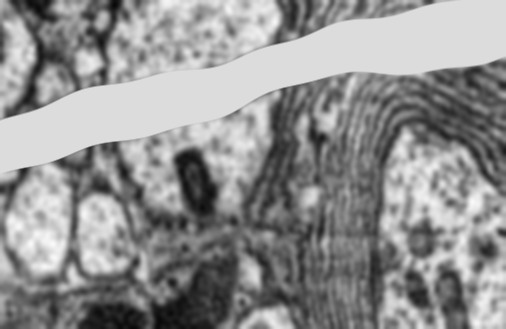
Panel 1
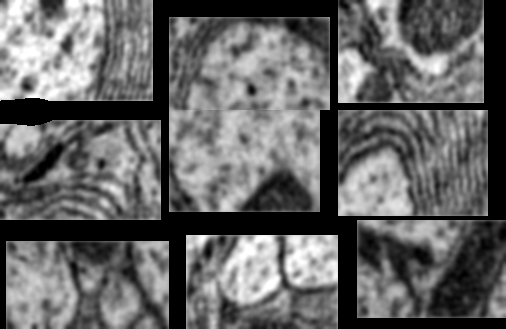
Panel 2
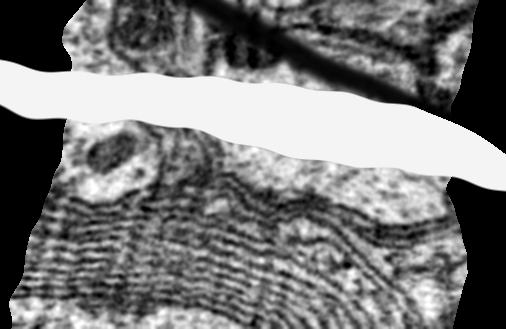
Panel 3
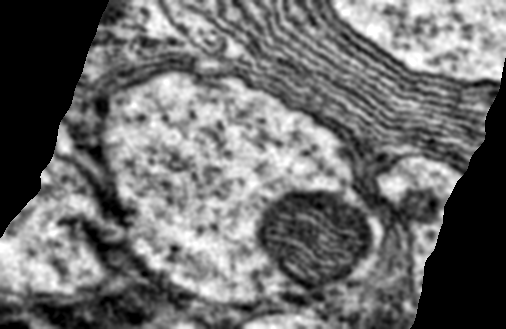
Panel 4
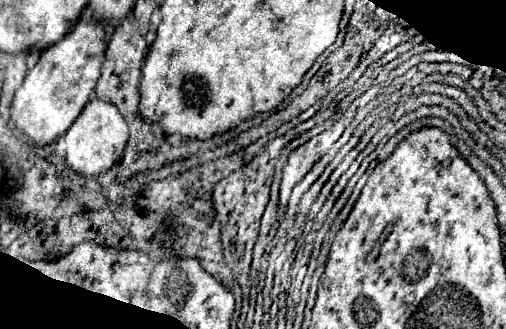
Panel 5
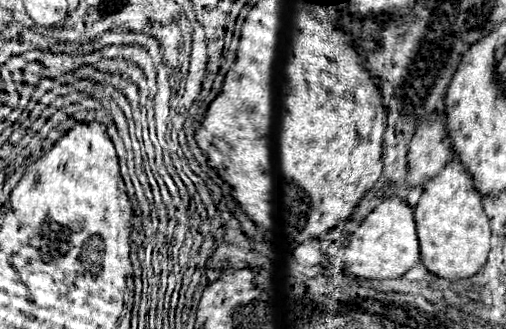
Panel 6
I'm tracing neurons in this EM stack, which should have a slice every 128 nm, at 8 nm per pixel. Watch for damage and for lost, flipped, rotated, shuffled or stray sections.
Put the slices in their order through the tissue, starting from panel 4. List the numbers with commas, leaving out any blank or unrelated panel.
4, 2, 6, 3, 1, 5

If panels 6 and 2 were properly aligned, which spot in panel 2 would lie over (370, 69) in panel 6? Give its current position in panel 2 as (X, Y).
(411, 275)

